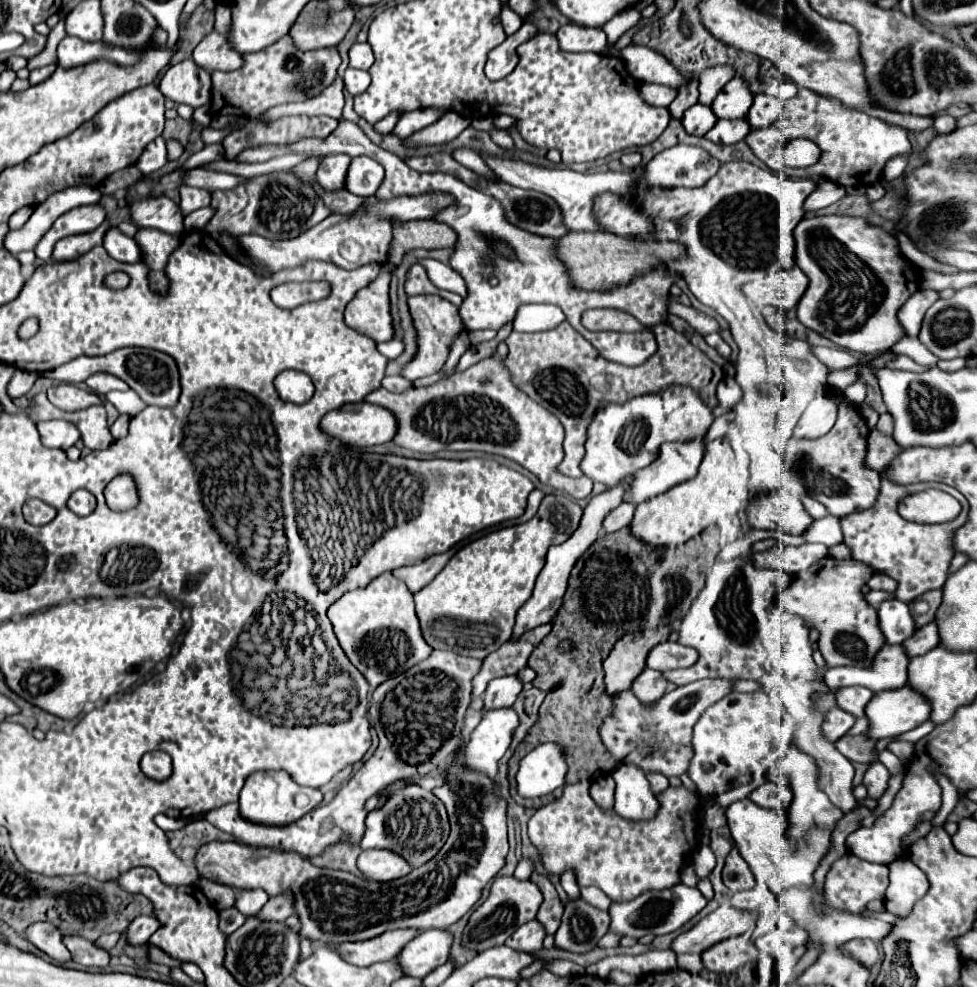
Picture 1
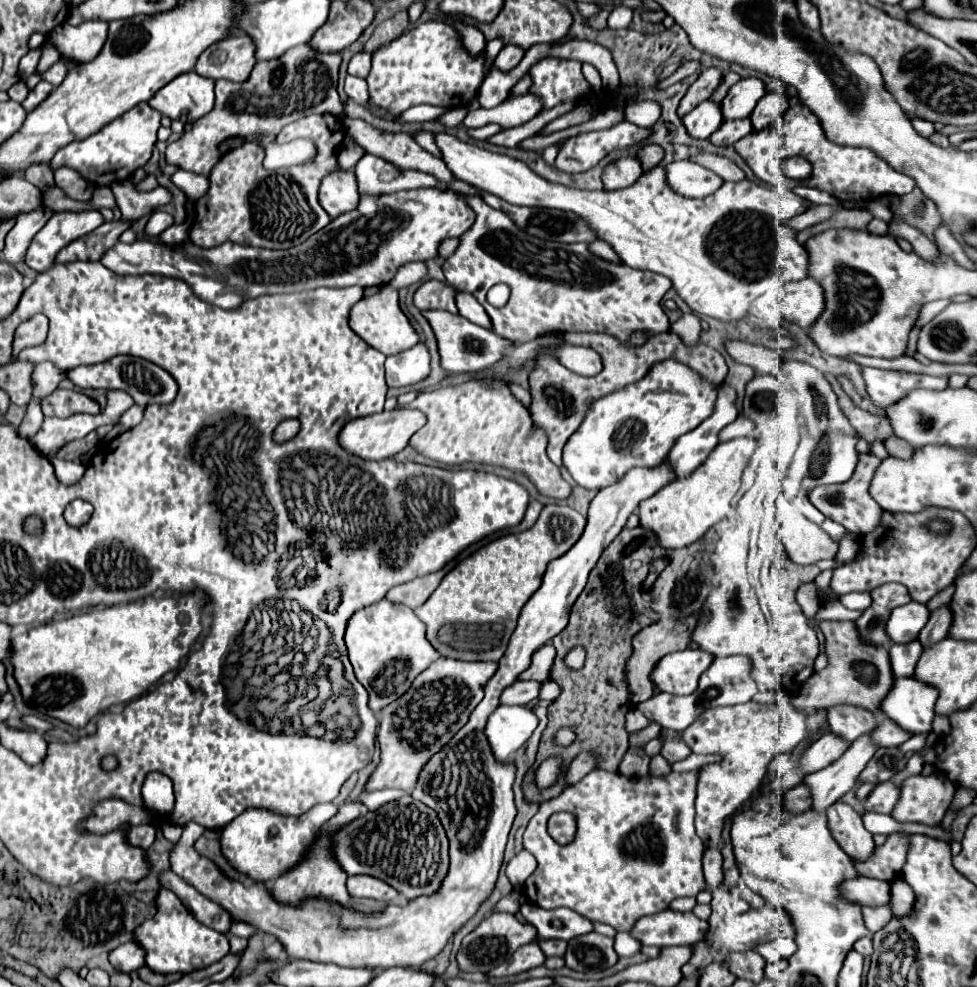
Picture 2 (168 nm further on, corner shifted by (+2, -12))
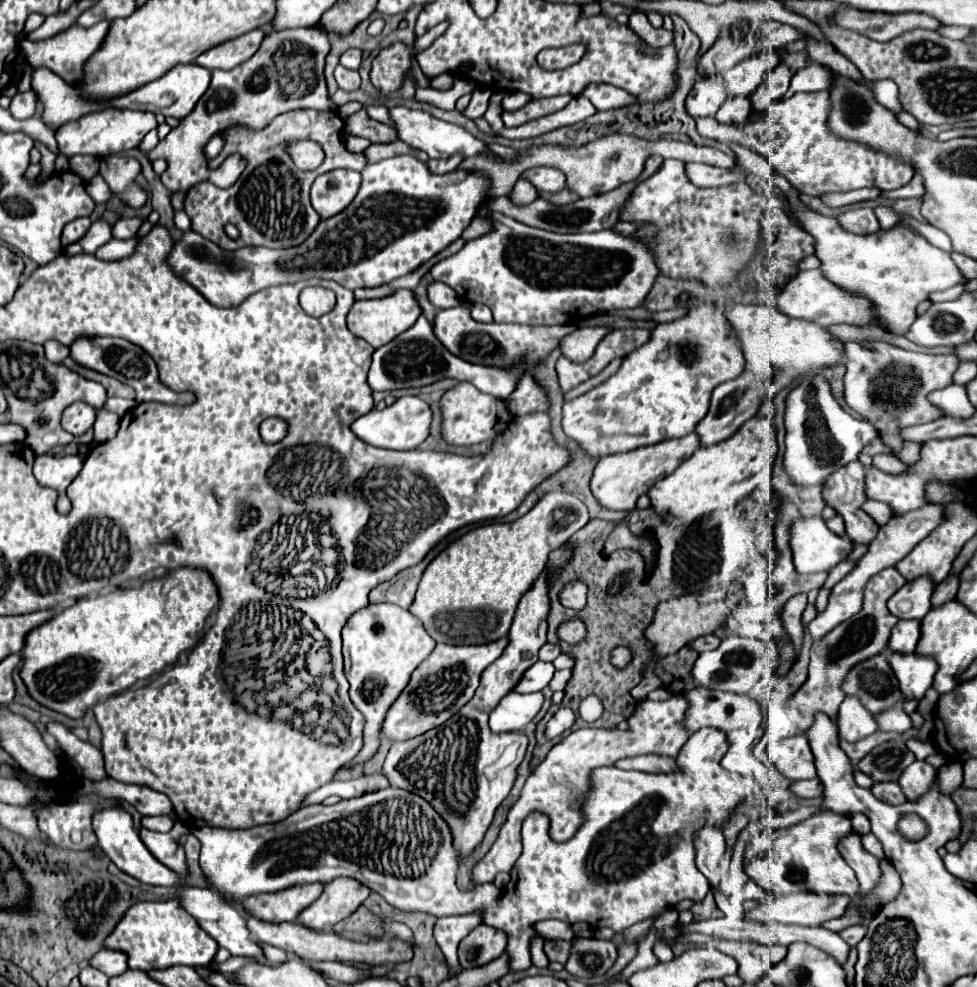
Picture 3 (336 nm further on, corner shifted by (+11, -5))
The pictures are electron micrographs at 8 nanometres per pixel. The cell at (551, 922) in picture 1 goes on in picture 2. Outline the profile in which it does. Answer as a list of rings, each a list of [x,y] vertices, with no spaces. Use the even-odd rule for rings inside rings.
[[[559,939],[541,941],[539,947],[543,949],[543,953],[545,953],[547,957],[565,957],[565,951],[567,951],[567,943],[565,943],[565,941],[559,941]]]

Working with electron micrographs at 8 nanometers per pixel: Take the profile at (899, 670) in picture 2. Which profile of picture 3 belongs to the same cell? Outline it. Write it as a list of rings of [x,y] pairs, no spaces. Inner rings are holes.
[[[900,620],[892,628],[892,636],[888,640],[888,652],[910,654],[914,652],[920,638],[920,620]]]

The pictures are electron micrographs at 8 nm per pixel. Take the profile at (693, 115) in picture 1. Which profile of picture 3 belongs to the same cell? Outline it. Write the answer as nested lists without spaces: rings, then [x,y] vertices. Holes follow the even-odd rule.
[[[720,76],[698,78],[686,98],[686,112],[692,118],[714,116],[724,100],[726,100],[726,90]]]

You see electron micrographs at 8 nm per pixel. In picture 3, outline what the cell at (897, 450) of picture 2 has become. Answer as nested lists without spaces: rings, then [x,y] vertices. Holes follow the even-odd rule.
[[[904,442],[902,448],[896,452],[896,458],[904,464],[912,464],[918,460],[918,454],[920,454],[920,444],[916,442]]]

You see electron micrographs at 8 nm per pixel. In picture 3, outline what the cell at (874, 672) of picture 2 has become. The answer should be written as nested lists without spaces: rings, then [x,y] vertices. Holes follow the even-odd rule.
[[[884,652],[852,666],[842,682],[842,692],[846,696],[856,696],[872,714],[892,708],[902,700],[898,692],[898,680]]]

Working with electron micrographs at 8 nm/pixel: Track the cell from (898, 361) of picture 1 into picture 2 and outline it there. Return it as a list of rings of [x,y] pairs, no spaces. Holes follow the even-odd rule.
[[[863,369],[863,381],[871,403],[881,409],[891,407],[893,403],[897,403],[897,399],[903,399],[913,389],[941,391],[949,387],[949,375],[933,377],[925,373],[881,371],[881,369]]]

